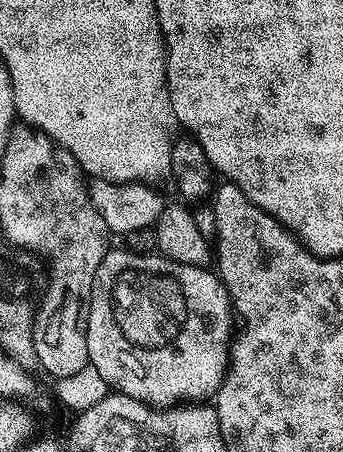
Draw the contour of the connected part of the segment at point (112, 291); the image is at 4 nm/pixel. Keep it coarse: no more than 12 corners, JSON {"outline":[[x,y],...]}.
{"outline":[[107,251],[89,364],[159,409],[217,396],[230,294],[213,270]]}

